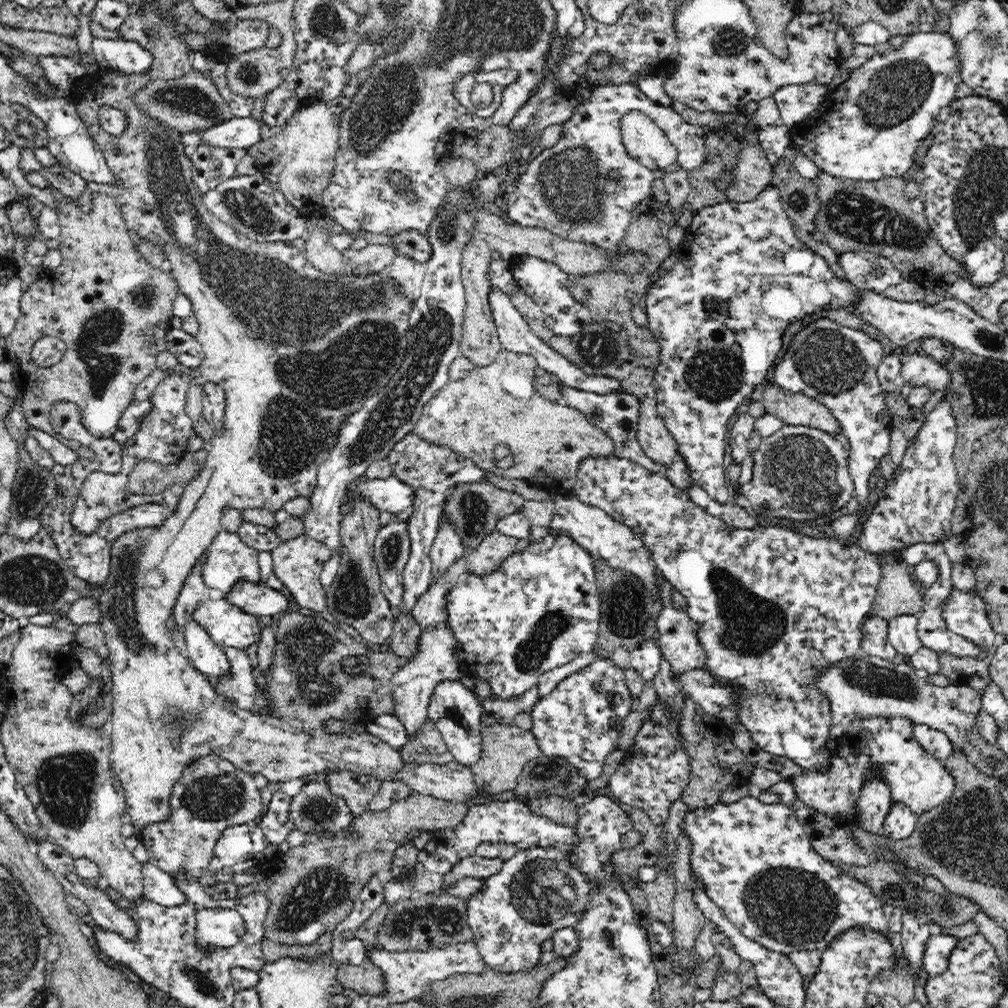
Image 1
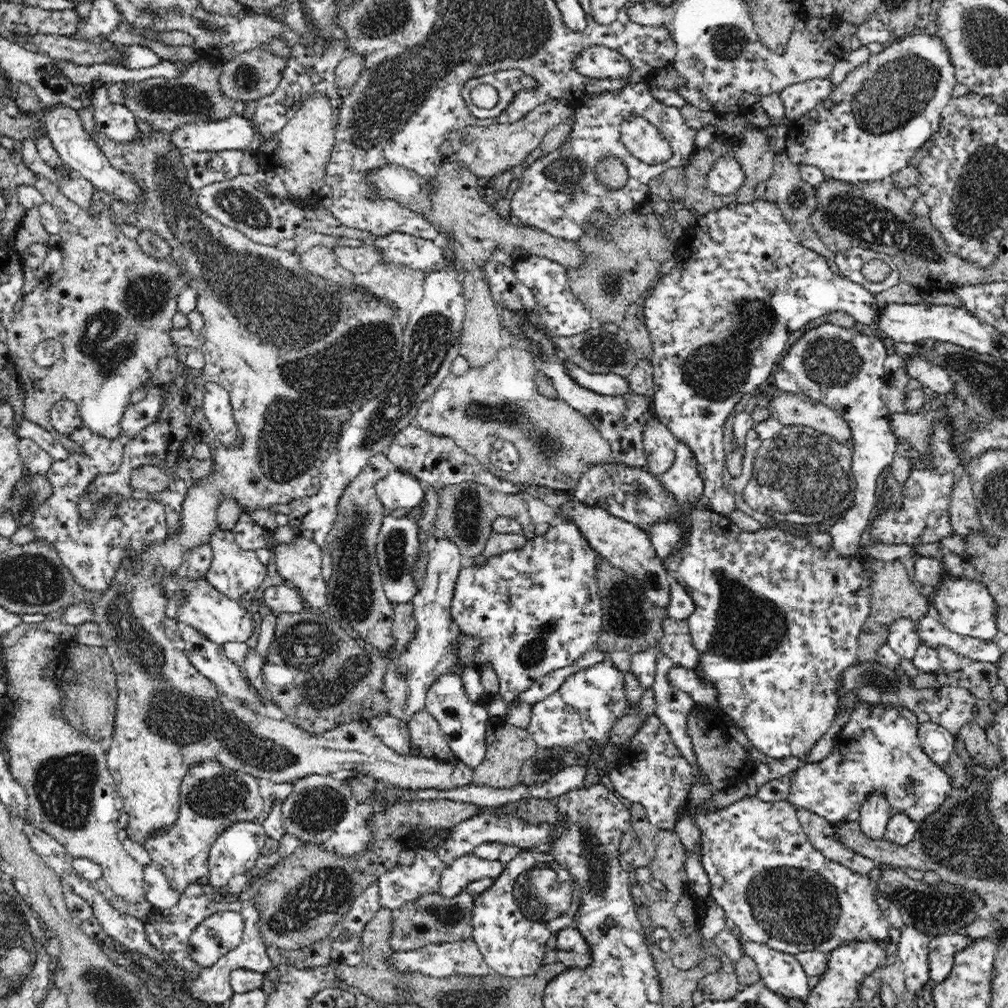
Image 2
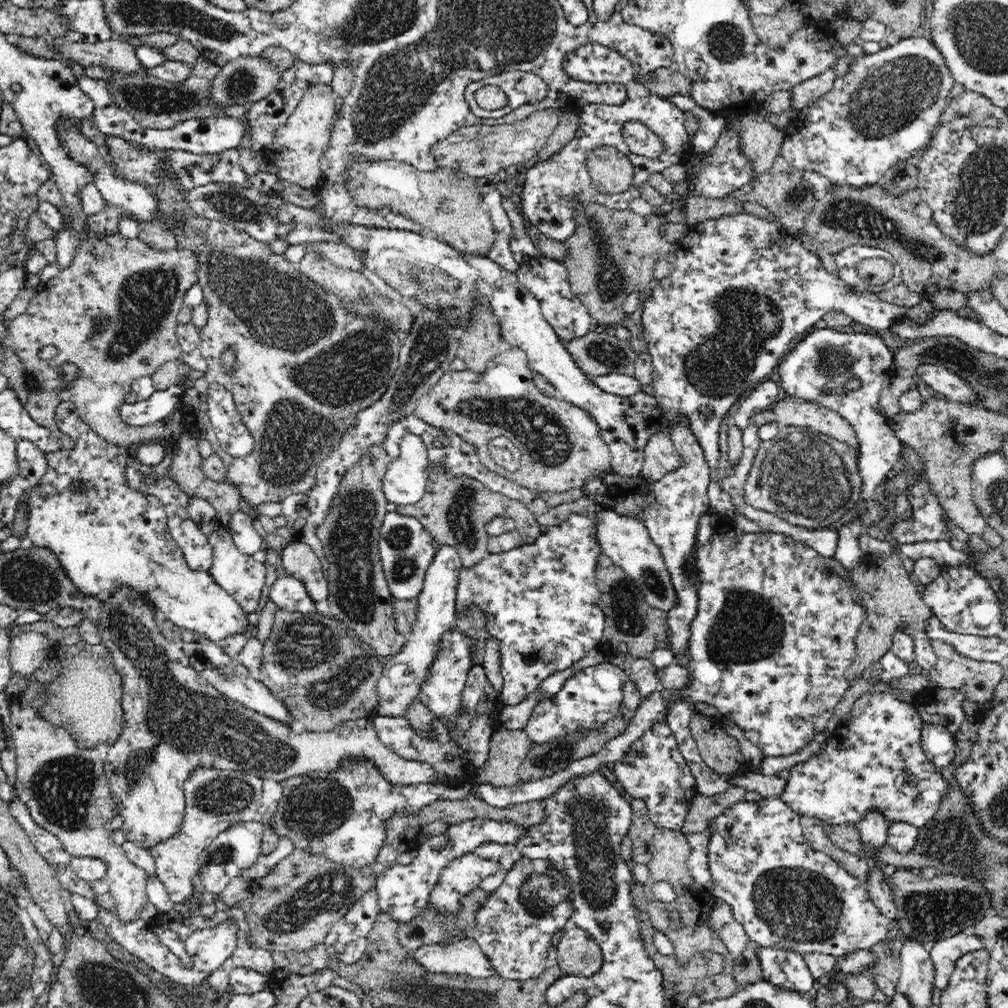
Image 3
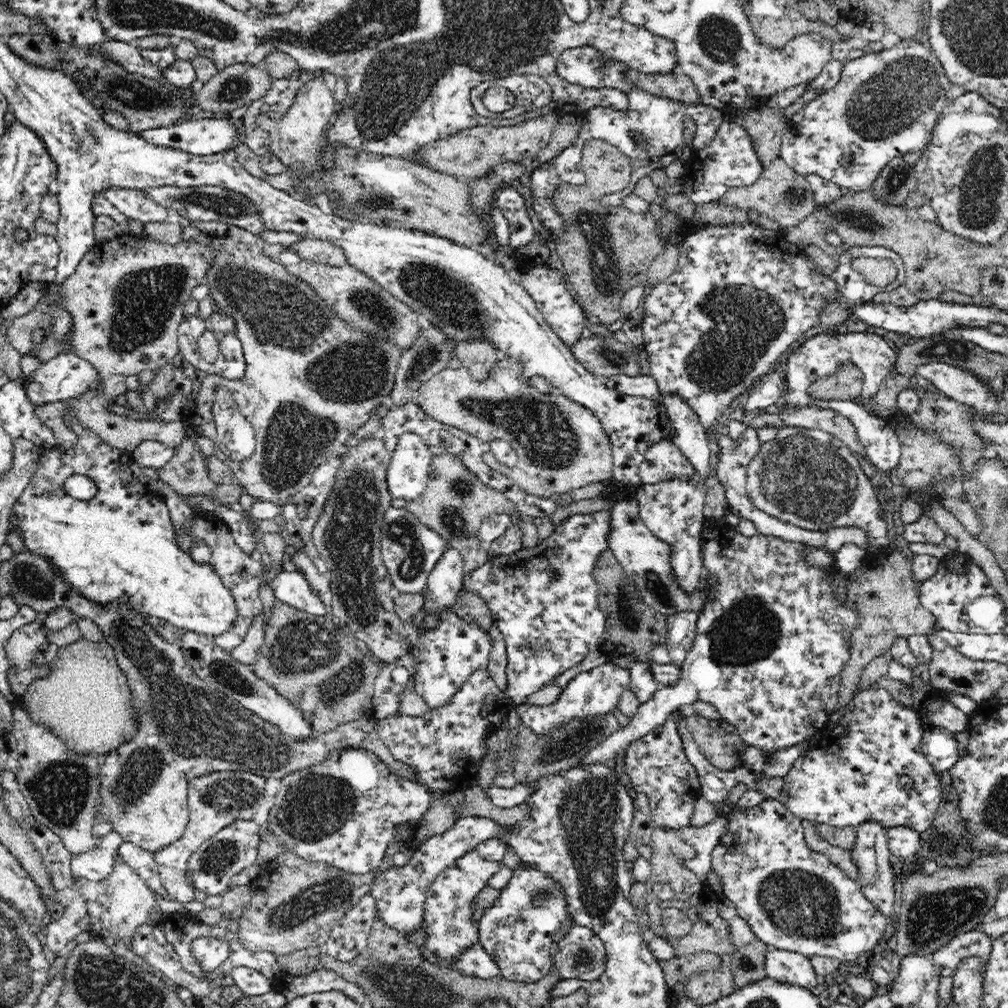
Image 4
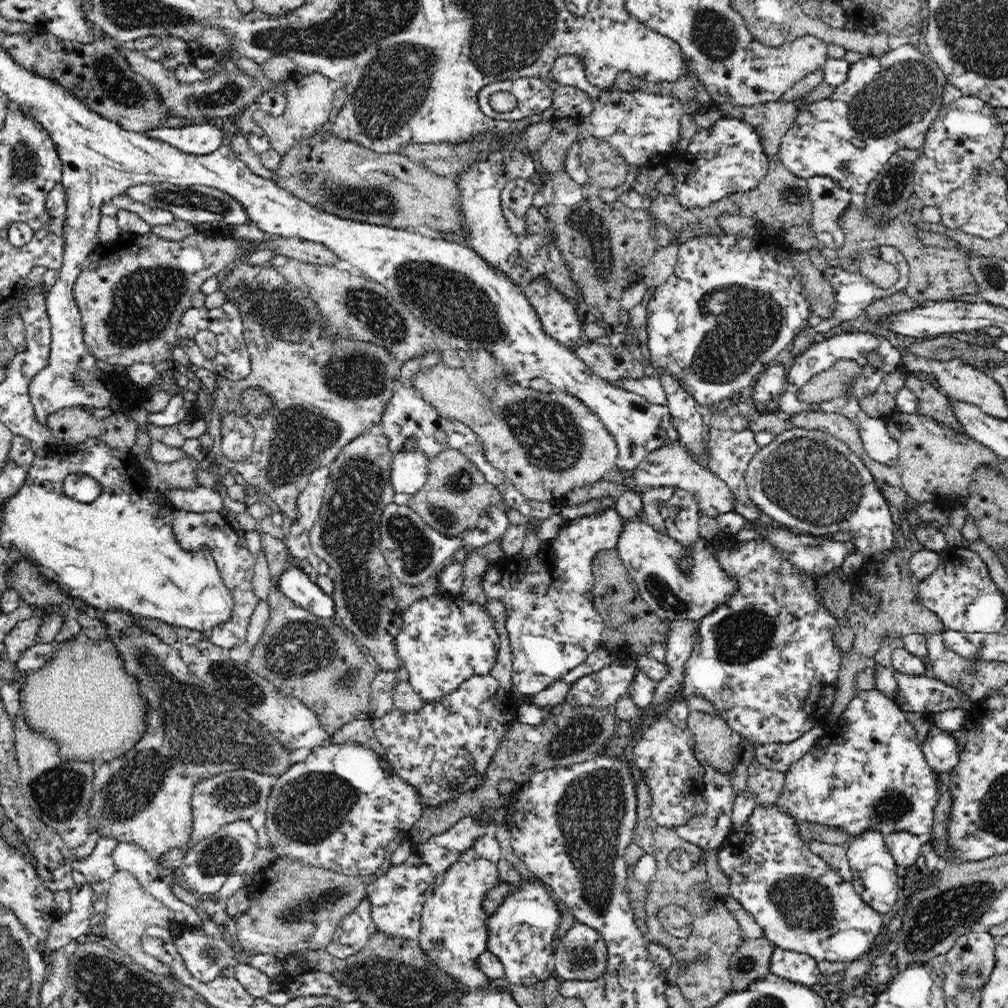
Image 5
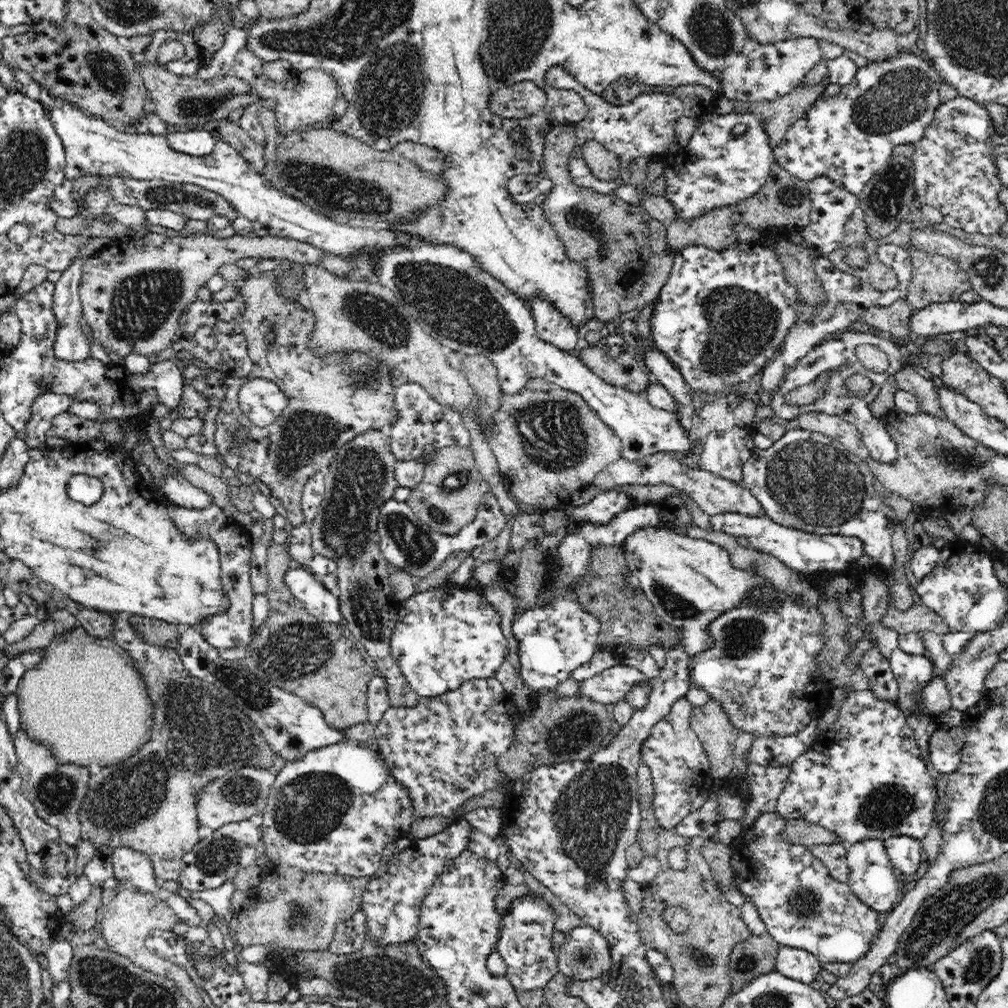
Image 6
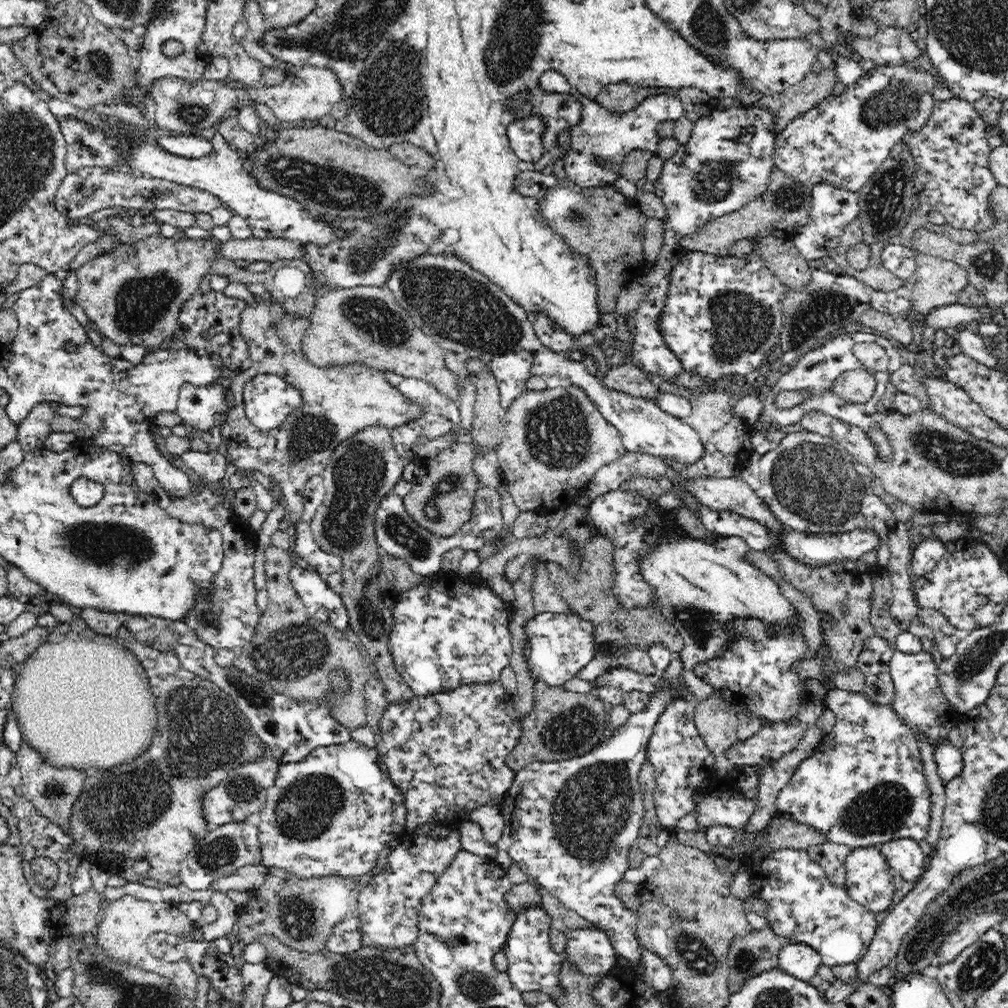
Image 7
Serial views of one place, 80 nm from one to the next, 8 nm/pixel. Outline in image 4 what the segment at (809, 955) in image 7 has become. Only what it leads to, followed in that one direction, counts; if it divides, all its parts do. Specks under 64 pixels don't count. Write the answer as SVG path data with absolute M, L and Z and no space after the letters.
M772 948L766 957L767 976L776 980L797 984L804 988L816 986L818 971L808 956L799 952L788 952L780 948Z

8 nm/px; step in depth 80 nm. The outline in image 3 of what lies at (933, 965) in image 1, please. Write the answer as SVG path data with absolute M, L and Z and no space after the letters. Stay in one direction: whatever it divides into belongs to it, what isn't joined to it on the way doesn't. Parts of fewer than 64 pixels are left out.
M971 931L937 940L929 952L935 968L935 987L943 991L948 986L960 956L978 949L984 949L984 944L980 936L972 934Z

